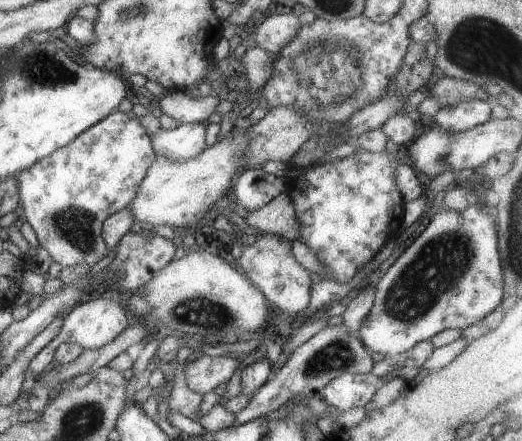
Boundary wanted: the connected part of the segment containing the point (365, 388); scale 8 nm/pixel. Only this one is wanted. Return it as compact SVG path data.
M372 373L343 374L321 389L319 397L325 399L328 405L333 405L344 412L367 405L382 385L380 377Z

